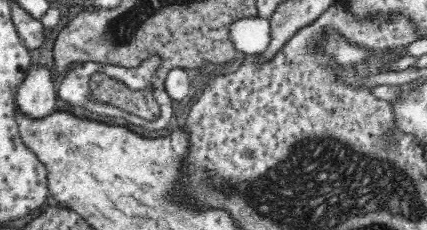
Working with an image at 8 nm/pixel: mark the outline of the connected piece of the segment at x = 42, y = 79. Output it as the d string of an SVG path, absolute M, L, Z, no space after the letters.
M44 67L32 69L16 92L16 113L30 122L41 122L55 111L55 88L51 72Z

